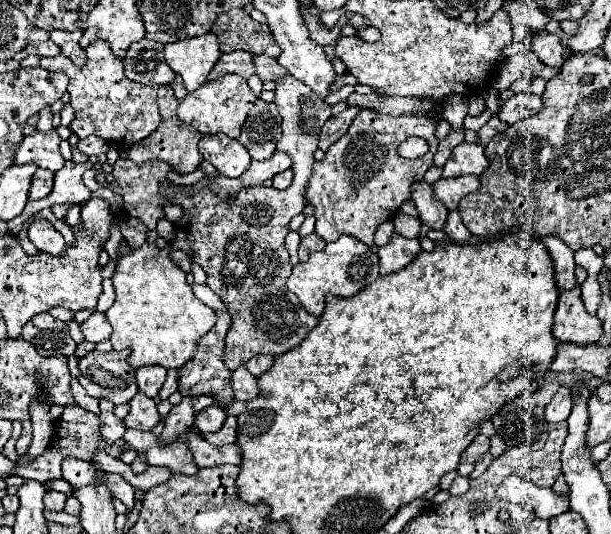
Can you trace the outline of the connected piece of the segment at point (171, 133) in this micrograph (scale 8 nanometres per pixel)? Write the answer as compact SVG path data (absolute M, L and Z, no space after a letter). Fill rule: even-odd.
M161 86L159 92L157 92L157 102L159 102L159 114L161 114L161 124L159 128L145 138L145 142L137 142L135 146L127 148L125 154L135 162L135 164L143 164L145 160L163 160L167 164L173 166L175 172L179 174L189 174L193 172L199 164L201 164L201 154L199 154L199 148L197 148L197 142L201 138L201 134L189 126L189 124L183 124L175 110L177 110L177 98L173 96L173 88L171 86Z

